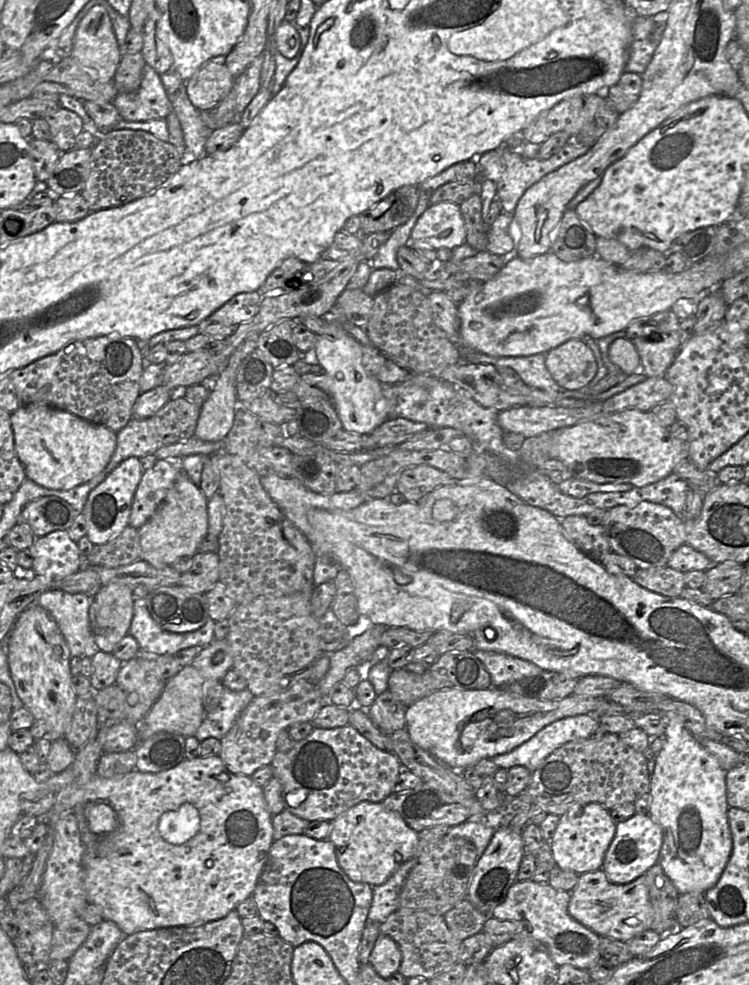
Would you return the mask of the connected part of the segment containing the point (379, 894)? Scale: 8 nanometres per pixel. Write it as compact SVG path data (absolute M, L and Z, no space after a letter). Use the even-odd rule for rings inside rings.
M416 856L402 864L382 885L372 886L372 903L368 921L383 923L387 917L399 909L399 897L408 873L416 864Z

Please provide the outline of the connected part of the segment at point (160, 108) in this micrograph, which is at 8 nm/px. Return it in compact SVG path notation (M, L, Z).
M147 65L139 88L131 93L118 93L112 103L122 119L127 121L165 119L173 112L161 76Z

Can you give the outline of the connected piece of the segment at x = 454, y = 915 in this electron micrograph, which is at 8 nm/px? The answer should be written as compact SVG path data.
M465 898L447 911L443 917L451 933L462 941L482 931L489 916L491 915L482 913Z

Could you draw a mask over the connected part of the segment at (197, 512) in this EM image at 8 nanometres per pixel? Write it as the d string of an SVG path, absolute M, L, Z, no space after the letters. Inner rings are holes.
M181 472L153 516L140 528L140 559L163 568L181 557L193 557L208 533L208 498L192 480Z

